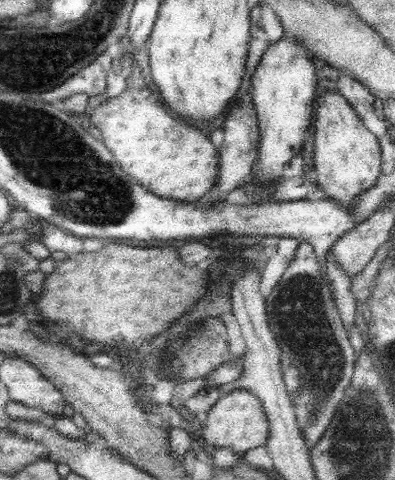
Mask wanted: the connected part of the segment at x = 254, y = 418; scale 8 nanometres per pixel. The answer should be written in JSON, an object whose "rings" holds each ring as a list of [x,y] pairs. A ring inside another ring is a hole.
{"rings":[[[237,389],[222,395],[207,414],[207,420],[201,428],[201,438],[206,445],[215,448],[229,448],[237,453],[263,446],[268,439],[268,421],[261,401],[251,392]]]}

